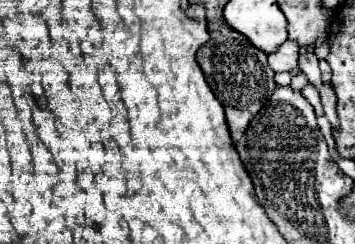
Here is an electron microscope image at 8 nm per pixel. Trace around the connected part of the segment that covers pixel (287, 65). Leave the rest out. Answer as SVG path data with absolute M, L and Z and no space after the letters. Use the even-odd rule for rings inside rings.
M289 40L281 44L281 48L275 54L269 54L269 66L273 72L291 72L297 68L297 58L299 58L299 47L295 42L291 44Z

